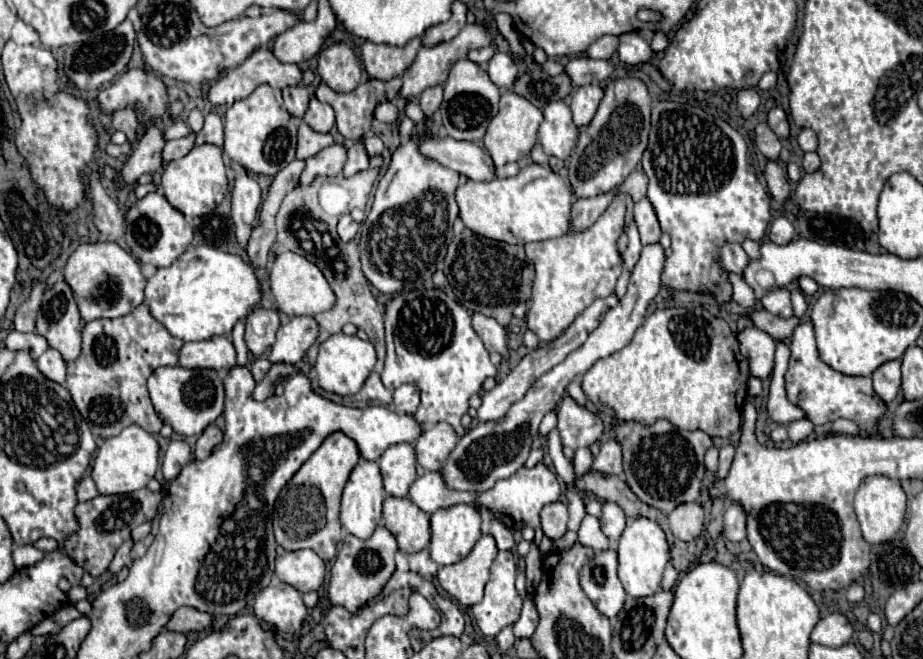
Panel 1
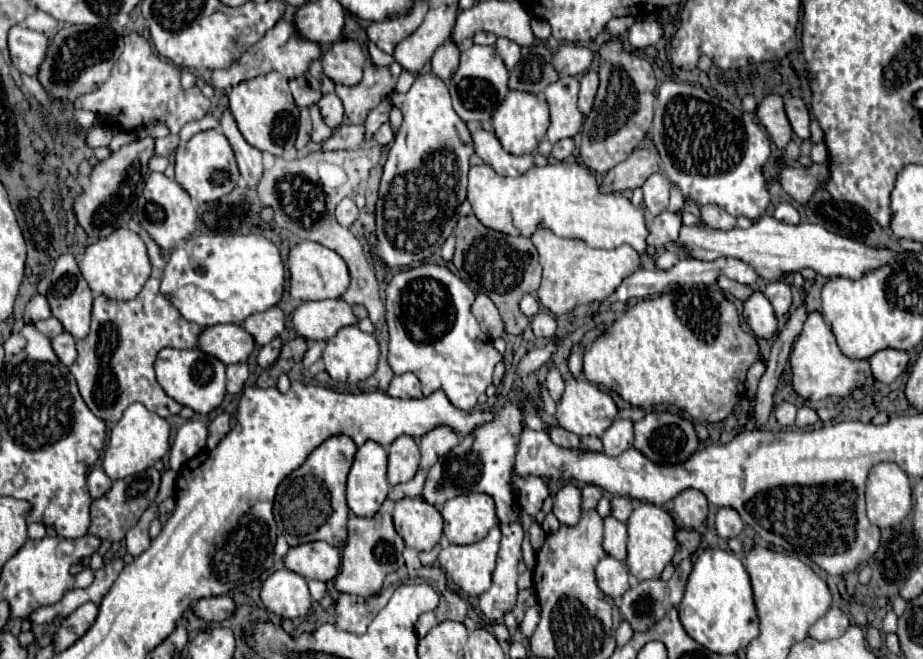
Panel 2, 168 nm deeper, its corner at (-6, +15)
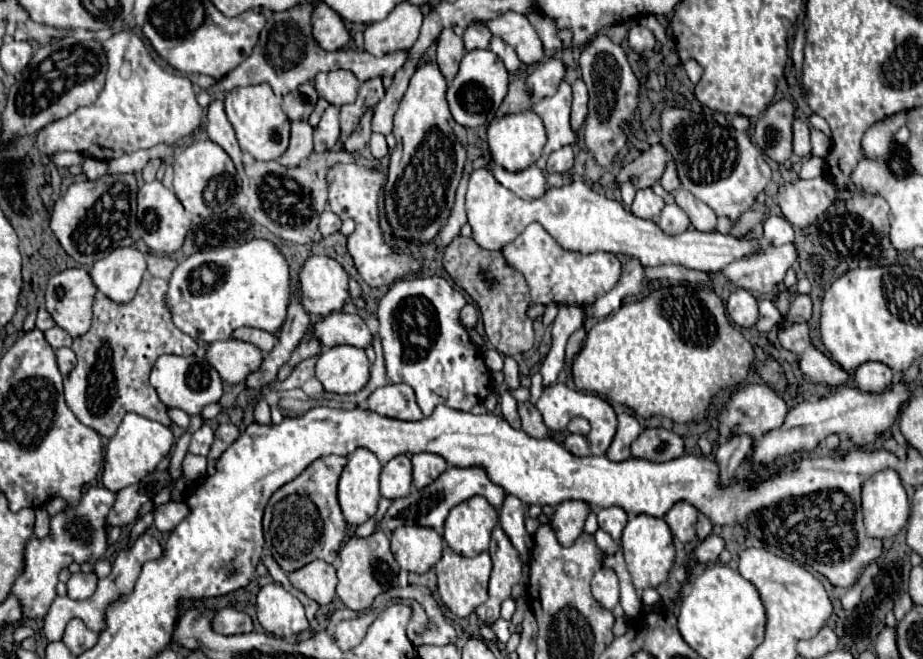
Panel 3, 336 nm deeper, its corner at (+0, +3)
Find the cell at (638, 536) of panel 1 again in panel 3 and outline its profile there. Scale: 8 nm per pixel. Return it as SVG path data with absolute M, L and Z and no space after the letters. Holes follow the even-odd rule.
M635 515L627 521L621 537L621 549L625 553L627 571L633 579L635 589L639 591L661 585L667 579L669 569L673 567L675 561L675 547L673 547L673 535L669 531L669 525L663 519L651 515Z

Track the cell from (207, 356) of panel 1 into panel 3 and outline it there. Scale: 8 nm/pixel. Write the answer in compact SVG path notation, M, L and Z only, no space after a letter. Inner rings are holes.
M227 339L209 343L205 359L213 369L217 369L223 381L237 385L261 365L263 357L261 351L251 343Z

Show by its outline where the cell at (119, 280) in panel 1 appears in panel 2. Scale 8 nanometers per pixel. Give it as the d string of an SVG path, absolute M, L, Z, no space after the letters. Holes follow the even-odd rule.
M117 229L117 233L111 233L109 237L89 245L83 259L79 261L79 269L95 295L105 295L109 299L121 301L137 297L137 293L143 289L145 281L151 275L147 247L141 237L129 229Z

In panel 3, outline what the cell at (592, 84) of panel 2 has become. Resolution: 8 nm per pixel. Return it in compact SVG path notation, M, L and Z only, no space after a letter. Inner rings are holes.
M581 79L573 83L573 107L571 107L571 127L577 131L587 117L587 87Z

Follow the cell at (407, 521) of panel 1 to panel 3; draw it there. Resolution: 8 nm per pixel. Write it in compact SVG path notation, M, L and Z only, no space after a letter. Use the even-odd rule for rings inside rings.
M401 525L391 533L391 551L405 571L425 573L441 557L441 535L423 525Z

